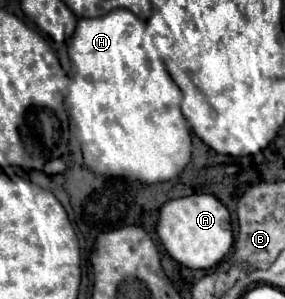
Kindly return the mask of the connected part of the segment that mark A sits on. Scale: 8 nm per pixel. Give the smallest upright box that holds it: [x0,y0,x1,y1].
[156,194,234,268]

